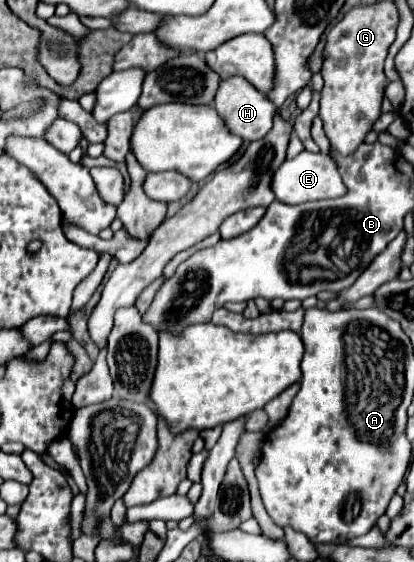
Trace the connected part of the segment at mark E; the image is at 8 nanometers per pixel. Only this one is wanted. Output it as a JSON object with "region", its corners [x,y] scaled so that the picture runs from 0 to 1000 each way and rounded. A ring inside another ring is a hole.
{"region":[[[732,267],[703,285],[688,285],[659,310],[659,327],[655,338],[664,345],[664,356],[684,363],[732,363],[751,356],[775,356],[775,352],[814,352],[833,345],[833,327],[824,320],[824,310],[814,306],[814,295],[804,292],[800,278],[785,274],[756,274]]]}

